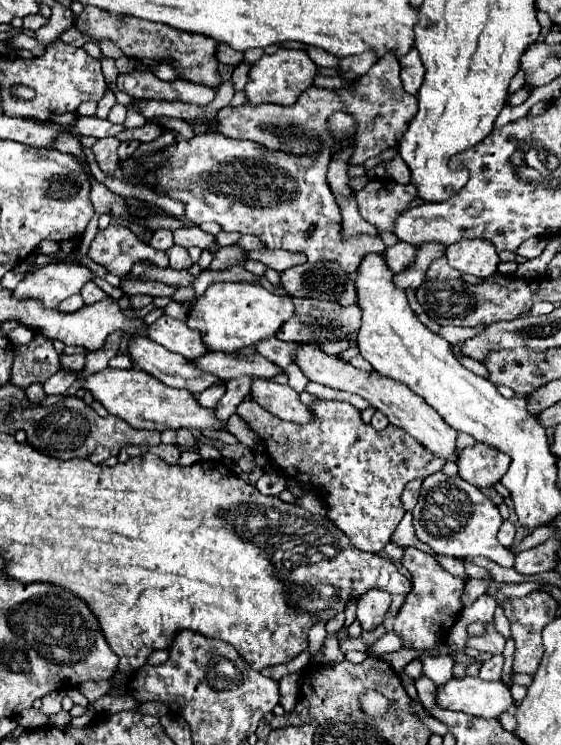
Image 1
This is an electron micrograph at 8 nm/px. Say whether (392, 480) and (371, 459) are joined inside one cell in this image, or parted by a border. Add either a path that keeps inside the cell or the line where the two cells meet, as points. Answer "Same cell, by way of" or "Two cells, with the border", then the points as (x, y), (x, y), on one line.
Same cell, by way of (380, 469)

